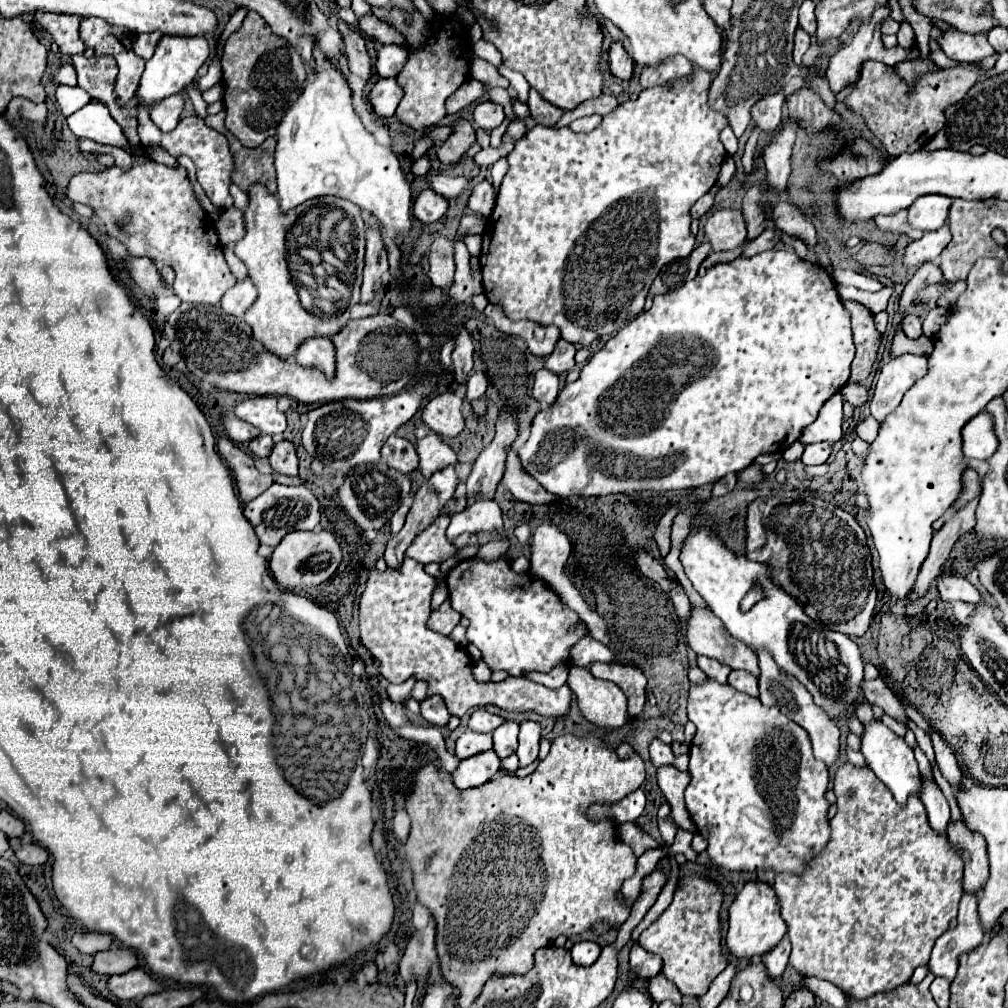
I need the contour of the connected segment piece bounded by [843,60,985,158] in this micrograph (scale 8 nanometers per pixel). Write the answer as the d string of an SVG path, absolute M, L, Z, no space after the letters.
M869 60L865 62L853 92L843 102L849 110L857 112L865 120L867 128L883 144L887 156L897 158L903 152L921 150L943 128L945 106L959 102L983 74L985 70L979 66L979 62L957 64L921 74L917 76L915 86L909 88L909 84L897 76L895 68Z

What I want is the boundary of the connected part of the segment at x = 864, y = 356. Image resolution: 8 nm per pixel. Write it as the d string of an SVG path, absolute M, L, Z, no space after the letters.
M847 300L845 308L851 312L851 324L853 324L853 340L855 340L855 360L851 364L851 380L861 382L871 374L871 366L877 356L879 348L879 332L873 324L873 314L859 302Z

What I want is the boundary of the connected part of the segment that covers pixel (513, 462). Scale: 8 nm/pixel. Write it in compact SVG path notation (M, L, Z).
M511 448L507 452L507 470L503 476L503 484L509 488L509 492L521 500L521 502L529 502L529 504L553 504L557 502L557 496L545 492L537 482L531 480L531 476L525 476L525 472L521 470L521 466L517 464L517 450Z

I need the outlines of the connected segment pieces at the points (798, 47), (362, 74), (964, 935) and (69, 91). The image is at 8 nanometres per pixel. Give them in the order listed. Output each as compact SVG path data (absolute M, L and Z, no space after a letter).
M797 28L797 32L795 32L795 48L793 48L793 60L797 64L801 64L801 56L807 52L807 48L809 48L809 34L805 30Z
M337 22L337 30L341 32L341 38L343 38L341 52L347 58L349 86L352 91L363 90L363 85L371 76L371 58L365 48L363 34L345 22Z
M963 894L957 914L957 924L941 934L933 946L933 954L929 960L929 970L935 976L943 976L953 980L959 968L959 954L975 950L985 936L977 914L977 896Z
M59 86L55 92L55 100L57 100L59 112L67 118L79 108L83 108L85 104L89 104L91 96L79 86Z

